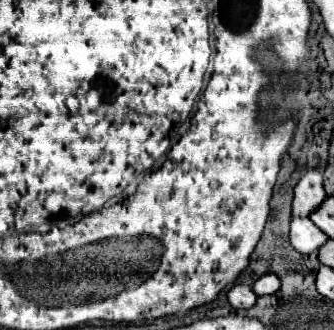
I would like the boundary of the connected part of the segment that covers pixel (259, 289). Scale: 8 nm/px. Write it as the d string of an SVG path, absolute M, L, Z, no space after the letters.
M267 273L267 275L259 277L259 279L255 281L255 285L253 285L253 291L255 291L257 295L275 295L279 289L281 289L281 281L279 281L279 277L273 275L273 273Z

